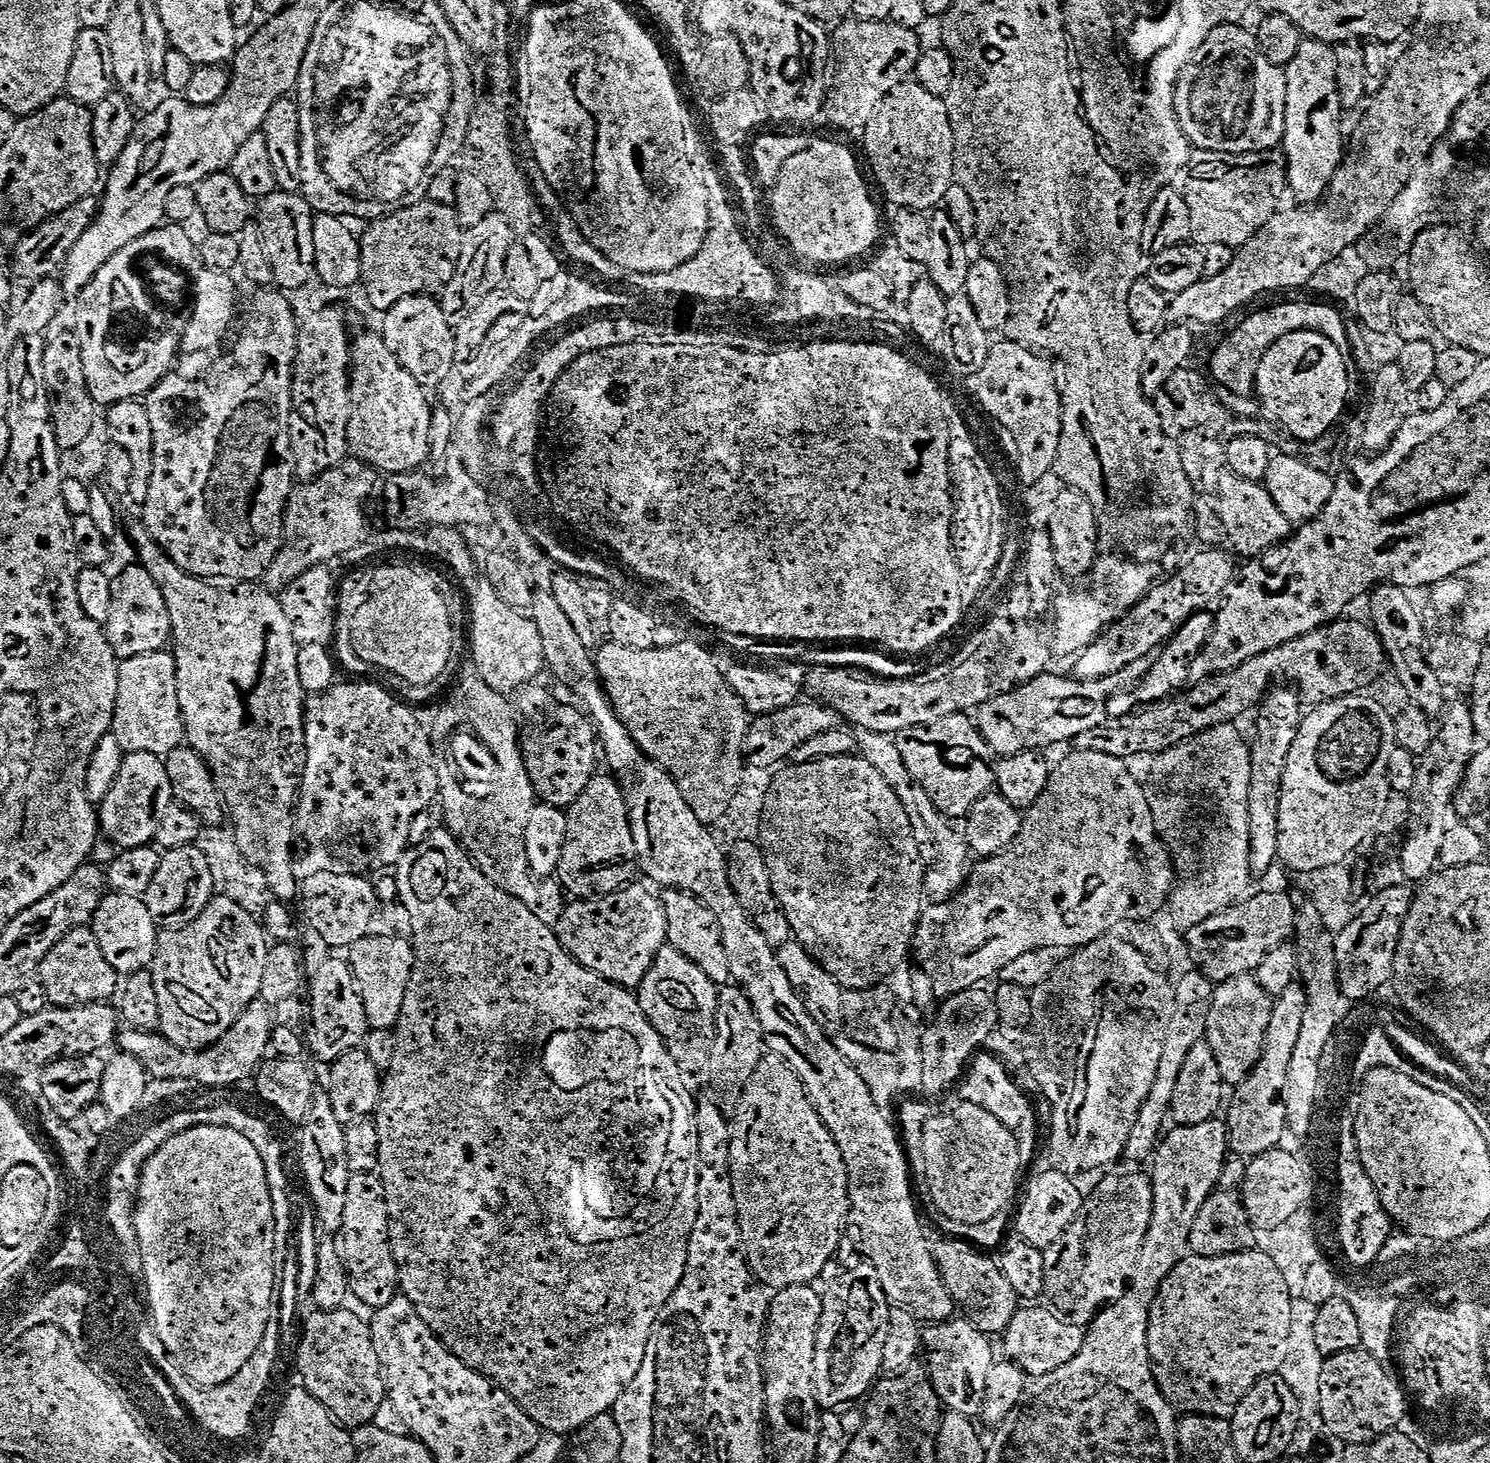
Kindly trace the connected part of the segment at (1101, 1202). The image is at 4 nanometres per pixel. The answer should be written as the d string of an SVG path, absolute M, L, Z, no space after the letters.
M1147 1171L1124 1172L1121 1176L1106 1177L1097 1186L1096 1193L1085 1199L1084 1204L1080 1207L1078 1218L1074 1218L1074 1222L1070 1222L1070 1226L1066 1226L1066 1230L1058 1238L1058 1242L1043 1249L1046 1262L1044 1291L1047 1299L1052 1299L1051 1307L1057 1313L1080 1318L1076 1316L1086 1315L1085 1317L1087 1317L1111 1304L1124 1291L1130 1273L1137 1267L1151 1217L1152 1177Z

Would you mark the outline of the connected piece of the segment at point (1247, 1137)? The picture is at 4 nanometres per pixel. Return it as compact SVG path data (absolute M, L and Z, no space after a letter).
M1297 982L1286 986L1280 996L1272 1002L1270 1026L1266 1032L1266 1042L1262 1050L1262 1058L1254 1066L1254 1070L1240 1084L1235 1085L1230 1103L1227 1105L1228 1146L1233 1153L1251 1158L1271 1148L1281 1147L1284 1132L1289 1131L1286 1118L1286 1081L1290 1075L1290 1061L1294 1055L1294 1045L1302 1031L1302 1018L1306 1015L1306 990Z

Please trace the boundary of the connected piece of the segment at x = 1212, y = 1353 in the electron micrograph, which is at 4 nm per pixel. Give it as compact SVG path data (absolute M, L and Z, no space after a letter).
M1253 1250L1251 1252L1231 1252L1228 1256L1198 1256L1189 1254L1160 1284L1154 1306L1148 1315L1148 1349L1152 1359L1152 1372L1156 1376L1156 1384L1168 1403L1177 1410L1197 1416L1215 1416L1230 1418L1234 1410L1242 1402L1242 1398L1264 1376L1274 1376L1279 1373L1282 1362L1286 1362L1288 1343L1293 1340L1292 1332L1292 1296L1293 1289L1288 1288L1283 1272L1274 1264L1274 1259L1265 1253Z

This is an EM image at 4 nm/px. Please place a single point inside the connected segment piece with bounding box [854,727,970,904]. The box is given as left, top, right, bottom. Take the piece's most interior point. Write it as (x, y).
(943, 852)

